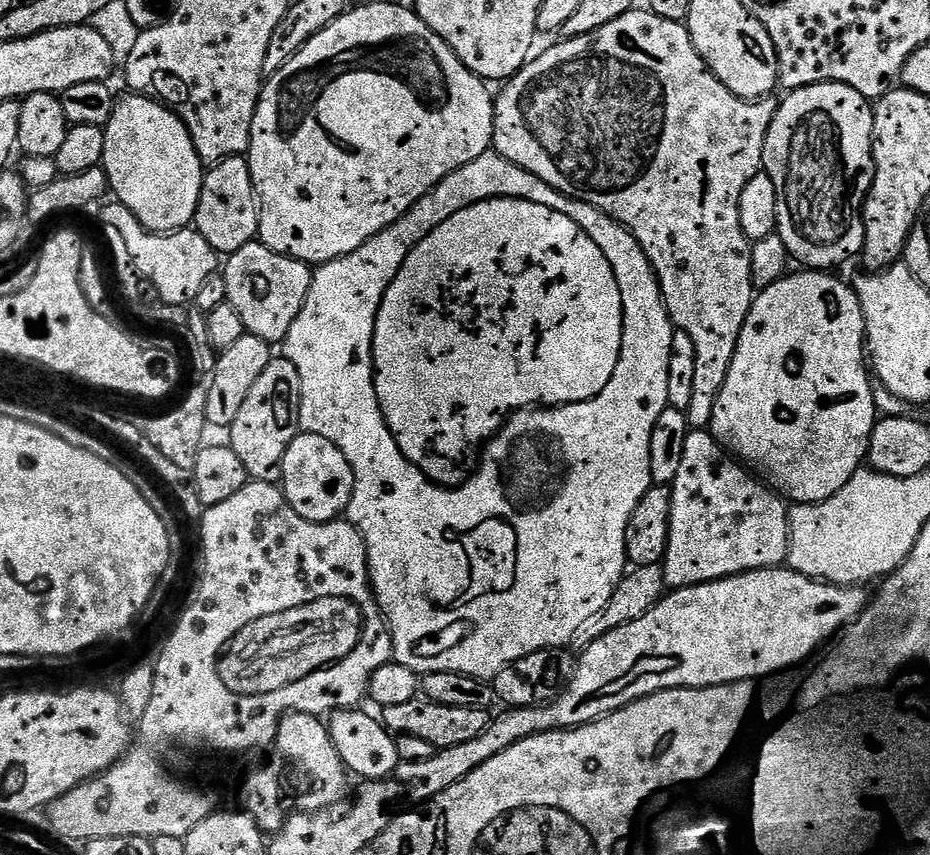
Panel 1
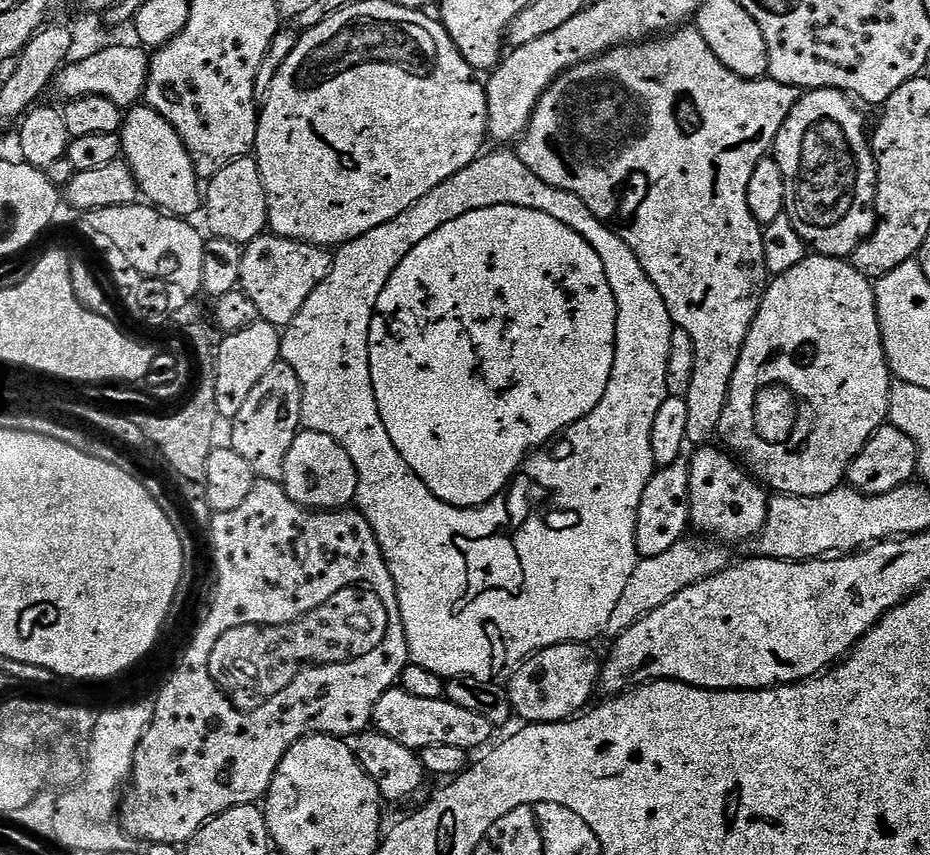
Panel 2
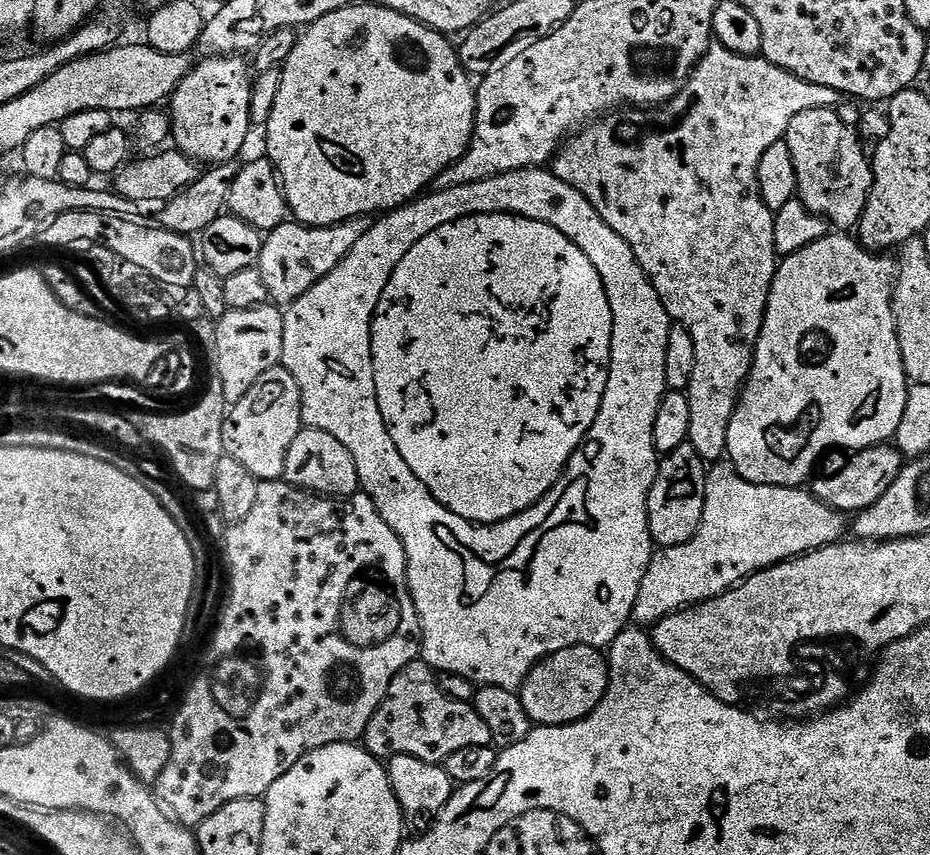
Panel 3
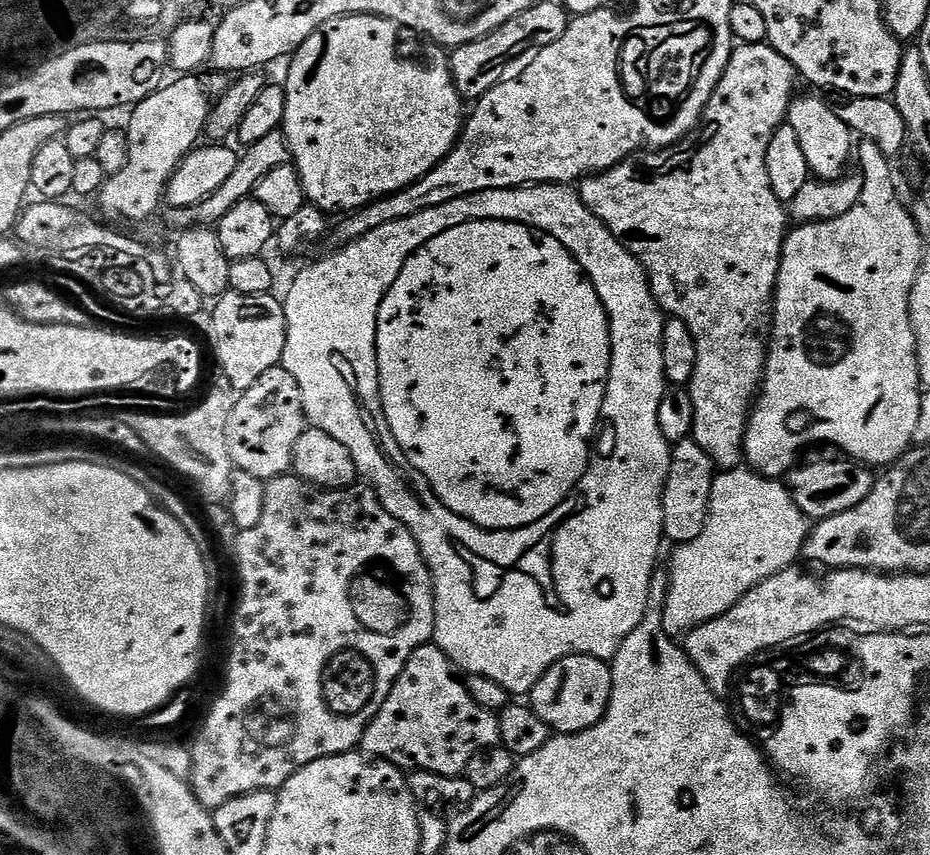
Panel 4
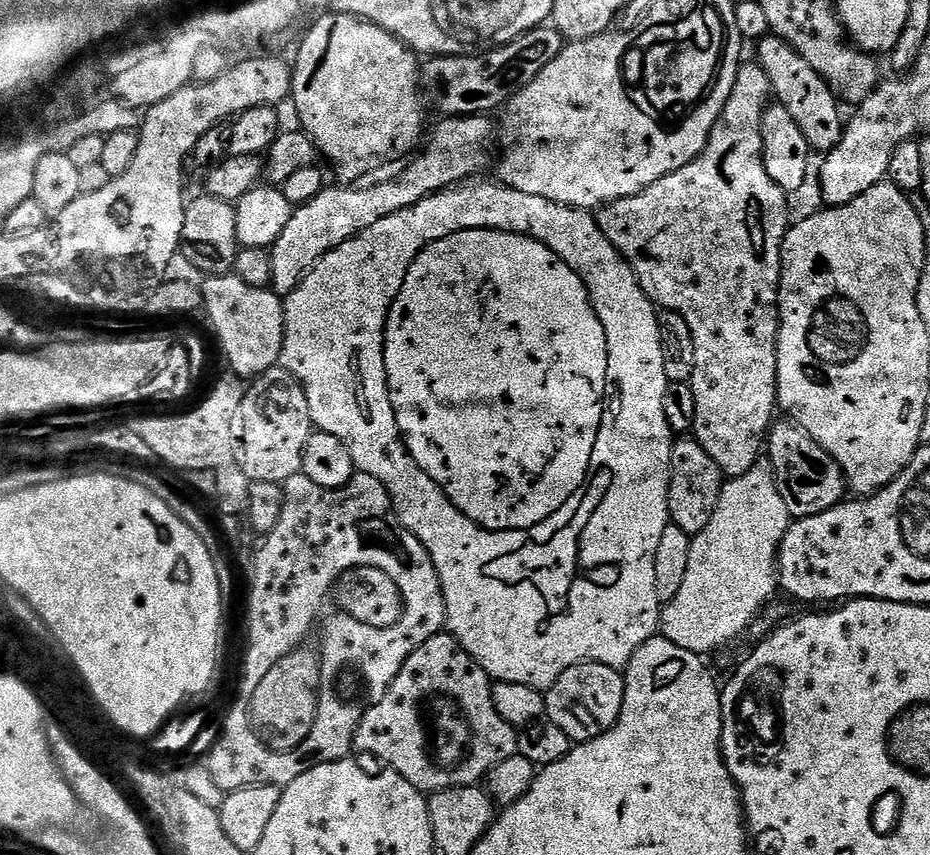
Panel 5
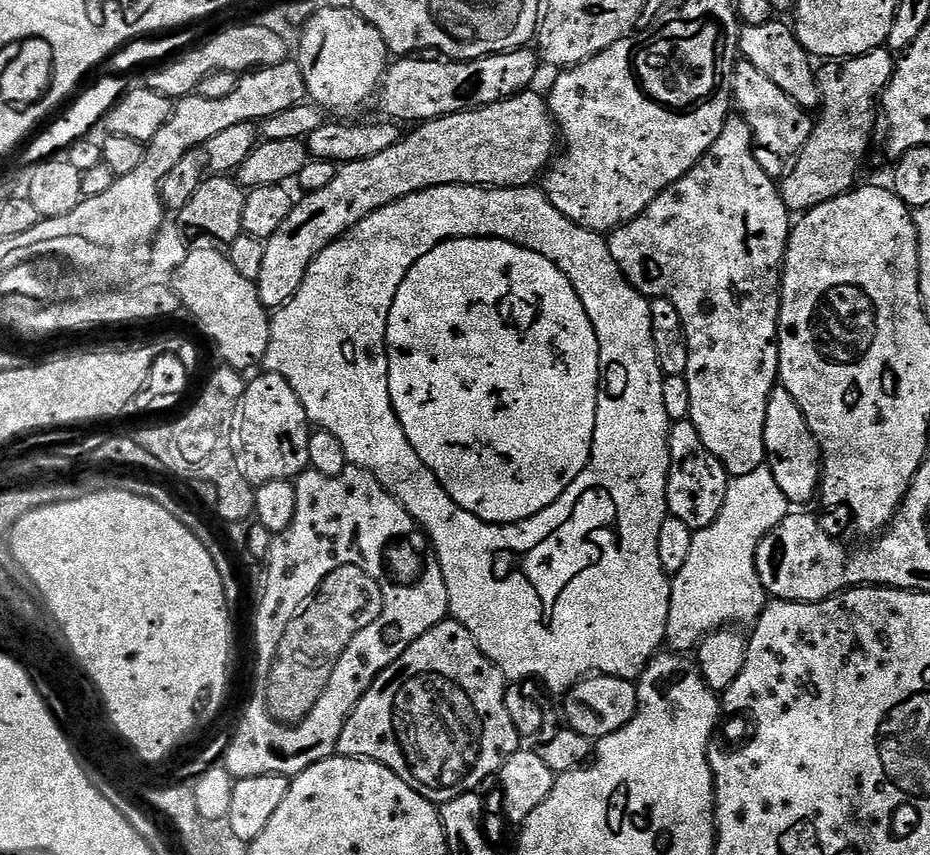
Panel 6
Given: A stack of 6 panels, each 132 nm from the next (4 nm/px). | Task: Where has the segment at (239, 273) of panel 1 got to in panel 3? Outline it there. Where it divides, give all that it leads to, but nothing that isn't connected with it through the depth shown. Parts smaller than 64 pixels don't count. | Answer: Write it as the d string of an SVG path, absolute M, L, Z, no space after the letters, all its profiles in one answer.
M364 218L347 220L329 228L312 228L309 224L285 222L267 233L258 267L262 282L266 282L269 301L276 306L287 306L302 298L306 290L322 282L322 278L326 278L326 274L330 274L330 270L334 270L334 266L338 266L338 262L342 262L350 250L354 250L358 238L366 234L369 226L369 221Z

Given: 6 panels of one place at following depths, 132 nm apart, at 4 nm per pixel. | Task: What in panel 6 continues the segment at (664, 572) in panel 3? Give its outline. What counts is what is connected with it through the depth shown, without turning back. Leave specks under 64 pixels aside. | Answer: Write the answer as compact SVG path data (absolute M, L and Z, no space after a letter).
M768 467L750 470L750 474L733 476L729 479L726 490L726 502L722 502L722 510L718 510L718 518L705 528L693 531L690 554L683 563L682 570L671 577L672 593L670 594L670 614L666 622L664 635L667 647L676 654L688 654L699 649L700 643L712 632L719 632L729 626L740 626L747 622L755 622L764 611L766 593L758 578L756 555L758 546L770 530L788 517L790 505L786 494L774 482L774 474Z

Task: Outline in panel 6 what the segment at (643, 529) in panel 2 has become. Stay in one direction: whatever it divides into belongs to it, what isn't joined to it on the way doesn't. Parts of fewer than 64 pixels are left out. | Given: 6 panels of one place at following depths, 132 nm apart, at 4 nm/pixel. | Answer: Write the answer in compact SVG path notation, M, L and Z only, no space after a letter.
M691 419L677 420L668 430L668 449L670 450L670 470L668 471L668 511L690 529L705 528L718 518L722 502L726 502L728 471L706 450L698 430Z

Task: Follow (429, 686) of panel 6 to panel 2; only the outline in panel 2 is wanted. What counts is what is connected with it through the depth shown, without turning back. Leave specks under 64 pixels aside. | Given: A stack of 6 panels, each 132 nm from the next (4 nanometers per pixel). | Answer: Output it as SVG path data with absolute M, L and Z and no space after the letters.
M393 686L382 698L378 698L378 706L374 706L371 727L386 738L394 738L394 742L402 742L410 751L420 753L426 746L462 746L469 750L483 749L494 732L494 726L482 718L482 714L474 714L474 710L462 710L462 706L452 704L446 698L418 698L418 694L410 694L404 688Z

